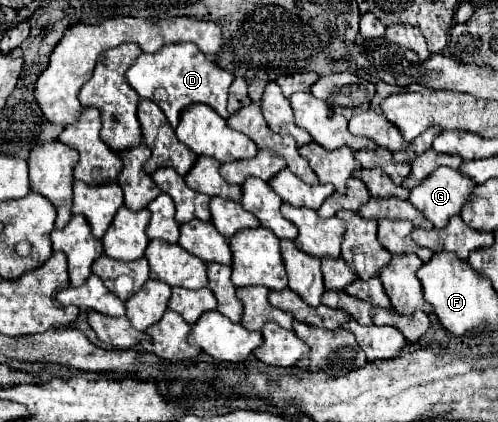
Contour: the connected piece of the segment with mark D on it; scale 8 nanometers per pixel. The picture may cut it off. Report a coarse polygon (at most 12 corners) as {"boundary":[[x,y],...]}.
{"boundary":[[194,43],[142,53],[126,71],[172,127],[192,103],[228,117],[234,75]]}

